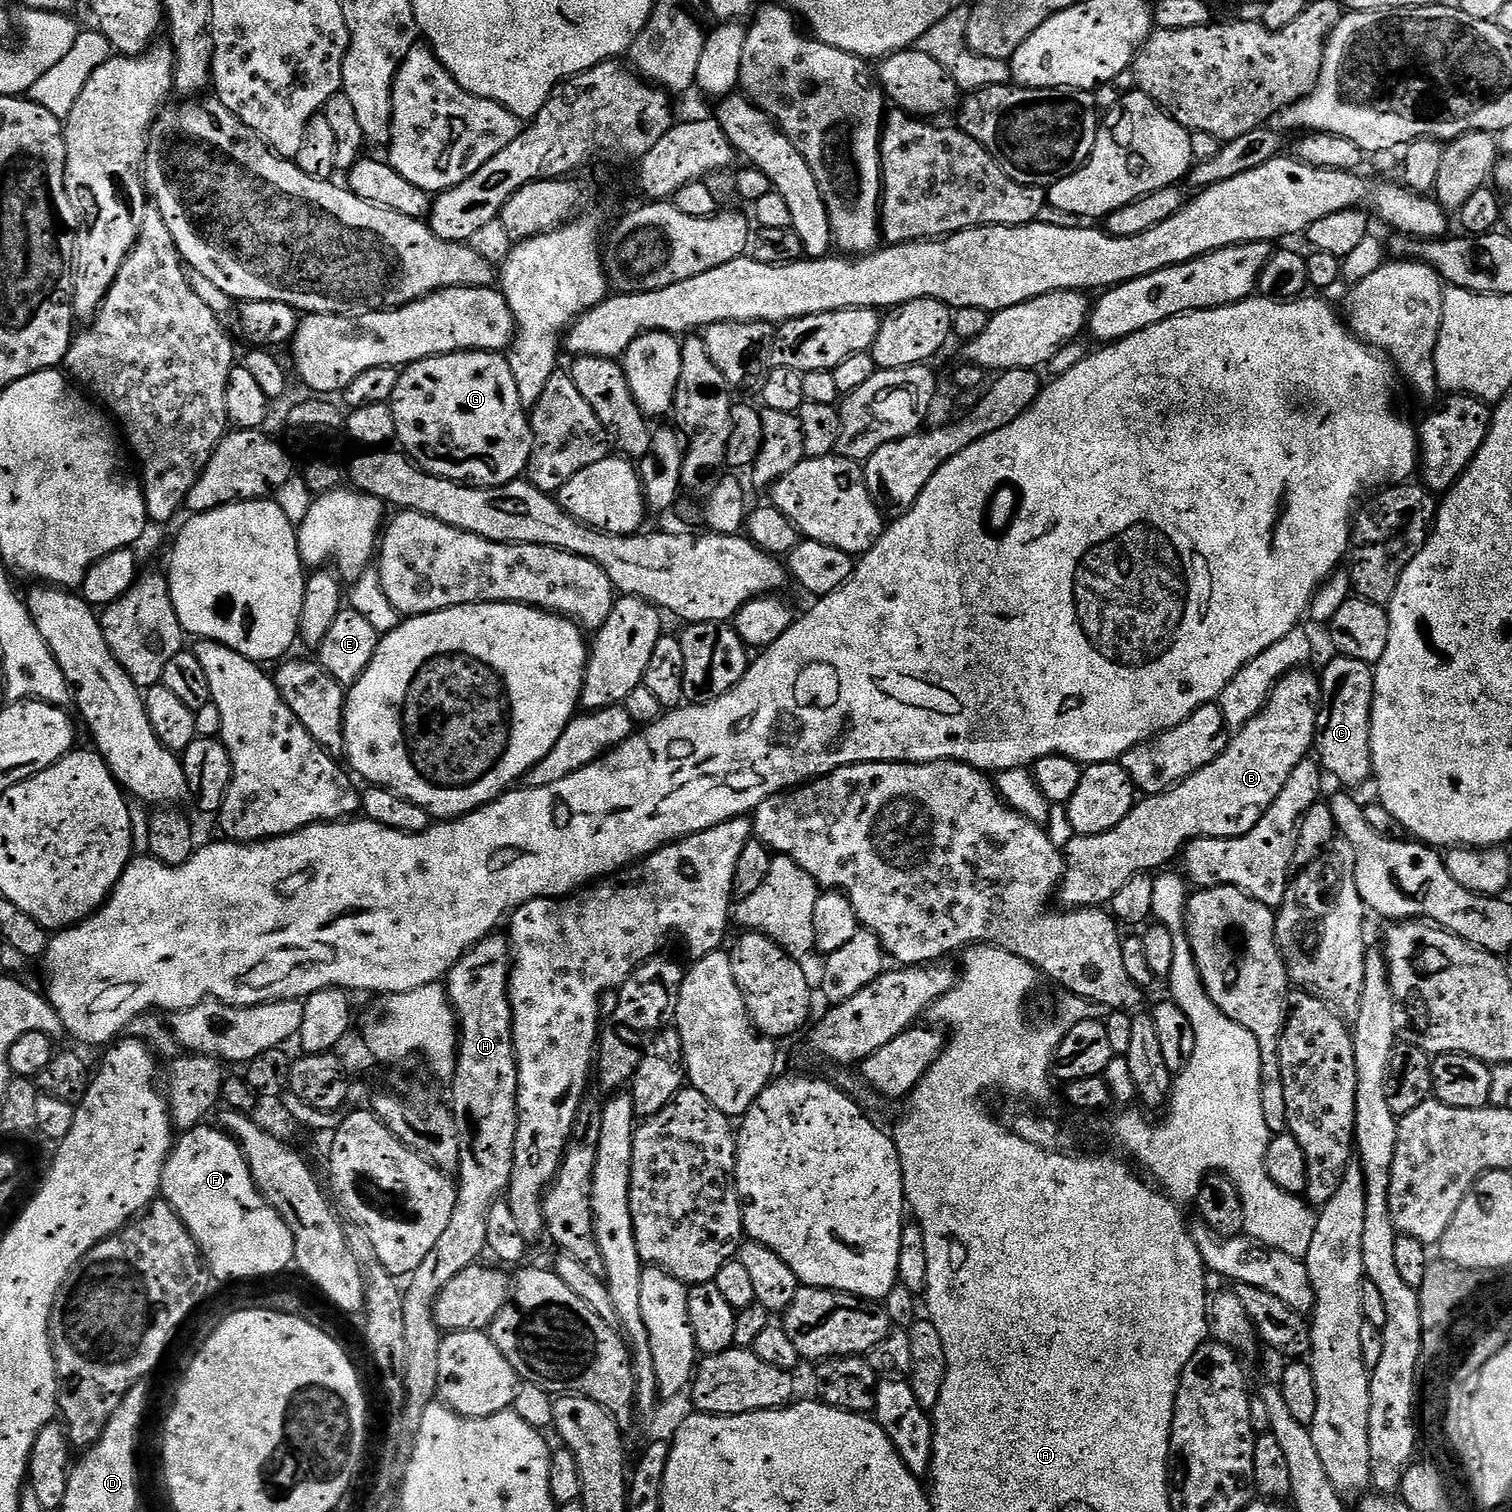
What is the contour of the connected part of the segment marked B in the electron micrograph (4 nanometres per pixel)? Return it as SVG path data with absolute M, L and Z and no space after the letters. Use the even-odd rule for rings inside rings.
M1302 667L1287 672L1274 686L1262 711L1229 739L1224 753L1214 758L1210 766L1202 766L1202 770L1186 777L1165 792L1137 799L1130 814L1126 814L1126 818L1122 818L1118 826L1093 836L1073 835L1072 841L1062 848L1064 878L1058 889L1058 900L1064 903L1061 905L1068 910L1111 905L1114 894L1118 894L1118 890L1122 890L1122 886L1126 886L1130 878L1160 870L1155 868L1170 863L1175 856L1177 859L1191 840L1229 840L1254 830L1257 822L1264 817L1264 811L1276 801L1278 794L1282 794L1290 774L1294 774L1294 766L1309 759L1316 743L1322 680L1317 673L1315 676L1308 671L1307 667Z

